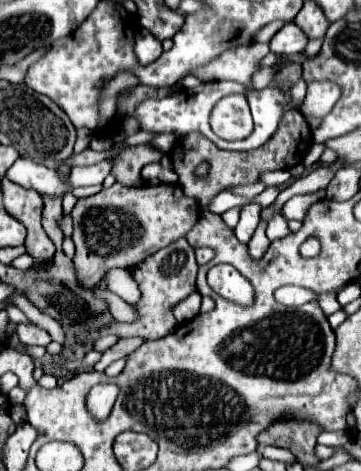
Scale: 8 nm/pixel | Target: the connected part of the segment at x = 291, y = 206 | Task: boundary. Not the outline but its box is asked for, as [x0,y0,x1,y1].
[282,189,326,220]

